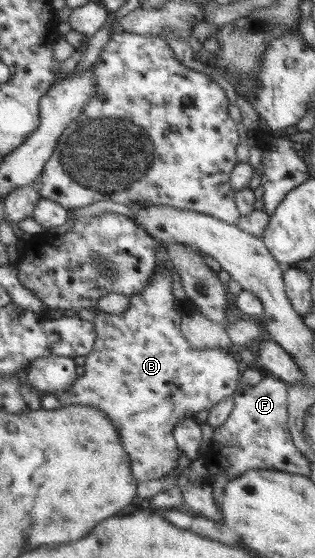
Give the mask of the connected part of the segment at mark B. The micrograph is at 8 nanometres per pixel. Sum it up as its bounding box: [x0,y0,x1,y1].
[42,263,241,483]

